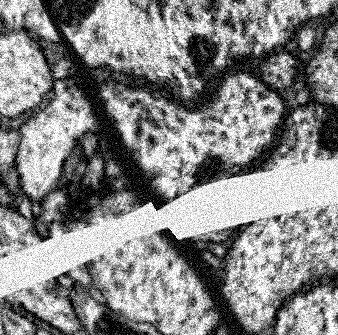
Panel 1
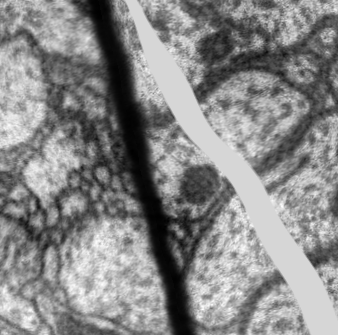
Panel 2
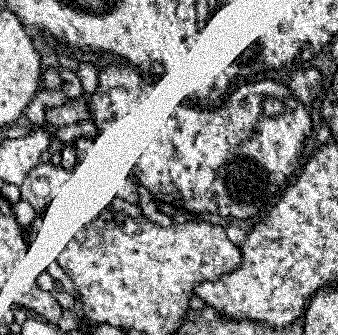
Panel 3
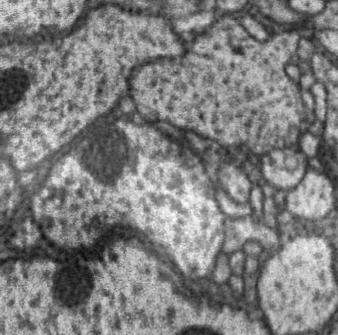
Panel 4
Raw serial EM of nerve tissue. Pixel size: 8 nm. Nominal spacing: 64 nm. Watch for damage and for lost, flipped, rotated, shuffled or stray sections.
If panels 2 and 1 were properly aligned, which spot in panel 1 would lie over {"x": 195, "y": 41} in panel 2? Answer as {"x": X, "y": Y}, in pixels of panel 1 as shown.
{"x": 187, "y": 36}

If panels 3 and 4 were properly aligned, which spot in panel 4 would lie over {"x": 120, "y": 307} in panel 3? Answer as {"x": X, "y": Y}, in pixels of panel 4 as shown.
{"x": 254, "y": 54}

